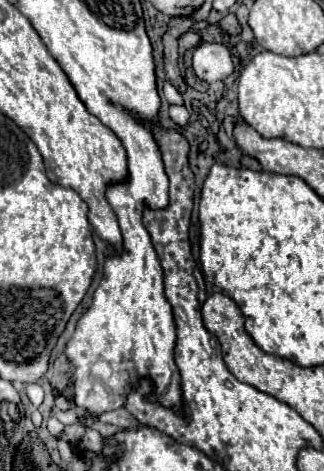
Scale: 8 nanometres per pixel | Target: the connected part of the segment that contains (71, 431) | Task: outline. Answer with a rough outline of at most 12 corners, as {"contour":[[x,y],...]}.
{"contour":[[81,424],[66,426],[62,438],[80,441],[86,431]]}

